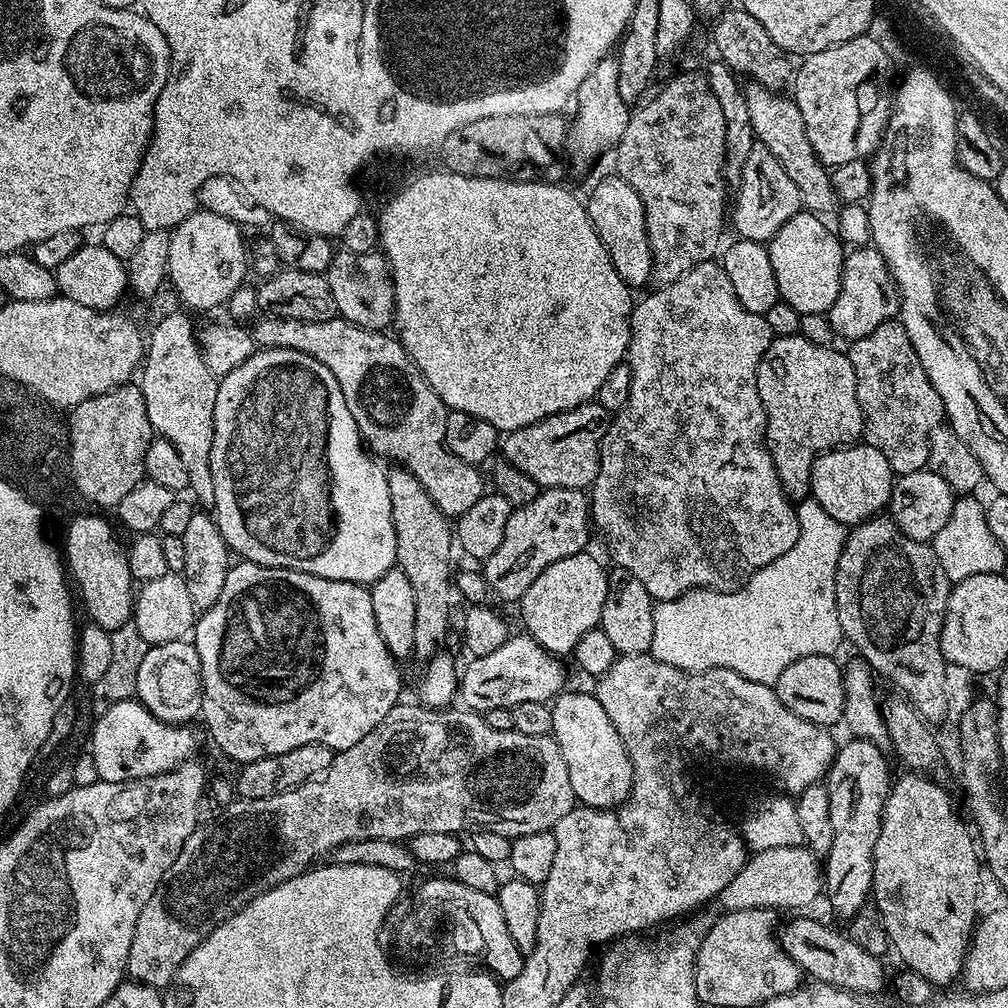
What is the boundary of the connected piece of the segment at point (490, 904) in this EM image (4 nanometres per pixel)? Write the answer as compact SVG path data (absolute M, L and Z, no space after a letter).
M436 876L415 889L420 895L420 904L432 912L432 920L440 916L440 920L452 928L456 948L460 948L464 956L476 956L476 966L487 970L500 982L518 978L518 974L522 974L524 955L514 946L514 938L510 938L506 918L502 918L502 906L498 906L495 895L470 890L470 886L462 886L462 882L444 876Z

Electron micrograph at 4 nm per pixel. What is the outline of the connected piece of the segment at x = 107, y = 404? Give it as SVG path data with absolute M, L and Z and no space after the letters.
M129 382L98 396L91 396L71 409L67 417L68 459L70 479L75 491L81 492L92 504L114 510L134 486L145 478L146 452L154 433L146 416L146 402L139 387Z

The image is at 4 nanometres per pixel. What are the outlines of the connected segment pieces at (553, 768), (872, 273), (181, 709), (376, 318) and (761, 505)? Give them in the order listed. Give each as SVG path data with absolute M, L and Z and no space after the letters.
M401 702L394 705L390 714L386 714L386 718L382 718L382 722L378 722L378 726L374 726L374 730L370 730L370 734L366 734L362 742L354 742L354 746L339 749L333 755L330 766L326 766L326 770L319 772L313 780L302 782L297 788L279 792L270 798L254 798L253 800L237 798L217 820L196 827L190 834L190 838L186 838L186 846L182 846L174 866L170 866L170 870L162 878L158 890L150 894L150 902L146 902L142 914L138 914L138 926L134 926L134 942L130 942L127 975L135 983L161 990L167 989L176 976L176 971L182 966L182 962L190 958L192 951L219 924L226 922L234 914L238 914L238 910L245 908L250 901L258 898L266 890L309 871L319 861L316 860L319 856L327 857L344 842L358 842L366 838L386 838L407 842L418 834L446 834L447 832L460 834L463 833L463 828L471 829L473 826L489 828L503 836L515 838L526 834L553 831L556 824L562 822L562 818L566 818L566 814L570 814L572 808L577 807L578 801L574 790L570 790L570 770L566 770L566 758L562 758L562 750L558 742L551 736L531 736L515 730L510 732L493 730L491 726L486 726L483 715L479 712L461 710L459 707L456 709L456 706L430 708L423 703L415 703Z
M871 246L856 248L847 253L842 266L842 286L834 306L826 313L830 326L842 341L851 342L866 338L873 330L878 330L882 322L893 319L900 311L900 292L894 278L878 249Z
M191 639L153 644L142 667L138 670L138 686L135 699L140 701L154 718L167 724L187 725L196 720L202 706L202 666L198 662L198 650Z
M340 250L335 253L326 273L330 294L334 294L336 311L343 319L371 332L382 332L393 327L396 319L394 282L388 261L379 251L352 253Z
M715 259L694 266L694 270L690 270L682 278L657 287L655 290L657 292L650 293L641 304L639 301L632 309L632 337L628 343L628 355L626 357L626 363L630 366L630 374L632 375L630 378L630 398L626 398L626 406L622 406L622 410L611 417L608 432L600 443L600 465L598 466L598 474L594 478L590 489L590 520L594 525L595 531L597 528L604 535L605 542L608 543L608 552L612 555L613 560L611 563L615 567L630 570L630 574L634 574L634 578L638 578L638 582L642 582L642 586L646 586L646 590L650 590L653 601L673 600L692 588L712 588L716 592L736 592L743 588L745 582L753 574L758 570L762 570L762 566L770 566L770 562L774 562L774 558L782 558L782 554L786 554L786 550L790 550L790 546L794 546L794 542L798 542L796 504L790 499L788 493L784 491L782 482L774 470L774 462L768 453L768 441L764 438L768 423L766 422L764 407L762 406L762 398L758 394L758 366L774 339L770 330L770 322L766 322L764 315L754 314L750 310L746 310L746 306L742 306L742 302L738 302L738 298L734 294L734 286L730 286L730 278L726 278L726 270L723 263L717 262Z

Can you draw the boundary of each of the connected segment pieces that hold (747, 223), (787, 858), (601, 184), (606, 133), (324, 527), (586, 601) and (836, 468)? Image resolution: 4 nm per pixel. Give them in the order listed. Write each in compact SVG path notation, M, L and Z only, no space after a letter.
M759 142L750 150L750 158L746 158L738 191L740 193L734 196L736 209L730 212L730 224L736 227L735 235L741 240L772 240L784 223L790 222L790 218L794 218L794 214L802 208L798 186L794 186L782 162L778 162L778 158L774 158L774 154L770 154L770 150Z
M777 846L775 850L762 850L752 852L744 868L734 874L730 886L725 886L716 896L715 907L720 907L721 913L737 912L738 910L754 910L755 908L800 908L796 910L808 910L808 907L822 896L822 864L811 850L806 846L795 848L794 846Z
M619 174L611 175L602 177L593 186L588 200L586 196L588 217L598 238L602 238L602 246L606 246L606 254L610 254L610 262L614 262L614 270L618 270L618 278L626 282L629 290L637 290L652 280L652 251L646 234L646 214L638 190Z
M615 55L604 56L594 66L594 70L590 70L590 74L586 74L586 78L582 78L582 86L578 86L576 91L574 97L576 117L573 118L572 122L570 120L570 125L566 130L566 155L568 154L569 162L580 172L586 171L603 152L611 153L622 138L622 134L626 134L630 104L623 100L623 96L618 90L618 66L619 62Z
M260 348L252 353L250 358L246 358L246 362L242 362L242 366L238 366L238 370L230 370L230 374L219 377L216 385L216 397L214 398L214 442L210 450L210 474L214 474L214 502L210 505L211 511L214 513L214 519L218 530L222 534L222 538L227 542L229 549L233 553L236 552L237 557L243 558L250 564L261 564L262 566L270 566L271 568L289 568L290 570L298 570L306 574L314 574L318 578L326 578L327 580L345 580L346 582L354 582L371 586L378 578L382 578L382 574L386 574L396 564L396 535L394 534L394 522L390 514L390 490L388 489L388 477L385 469L379 468L377 461L366 451L366 445L360 438L360 431L354 422L354 414L350 414L350 406L346 406L346 398L342 398L342 386L338 386L338 378L334 378L334 374L330 374L330 370L326 366L322 366L322 362L318 362L318 358L314 358L310 354L302 354L302 350L290 350L289 348Z
M585 550L570 554L570 558L561 558L554 566L546 566L518 602L520 616L528 627L525 628L527 635L557 658L564 658L567 652L568 655L575 653L582 634L597 628L602 618L608 572L590 553Z
M857 442L822 452L816 457L812 463L810 496L822 506L822 510L826 510L826 514L830 514L830 518L838 518L838 522L845 526L855 526L887 509L893 483L894 473L886 457L874 450L874 446Z

